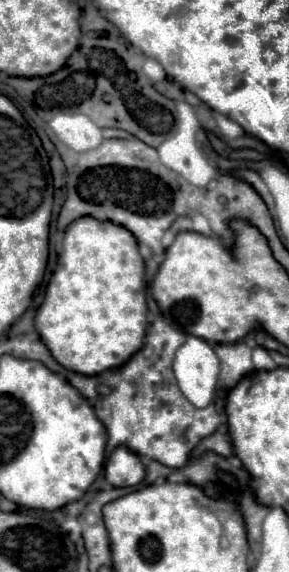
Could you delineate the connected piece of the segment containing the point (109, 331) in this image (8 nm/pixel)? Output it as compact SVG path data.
M89 216L67 226L59 267L35 316L41 340L67 370L95 376L125 364L143 346L147 328L145 270L124 268L122 262L143 262L137 240L125 226Z

